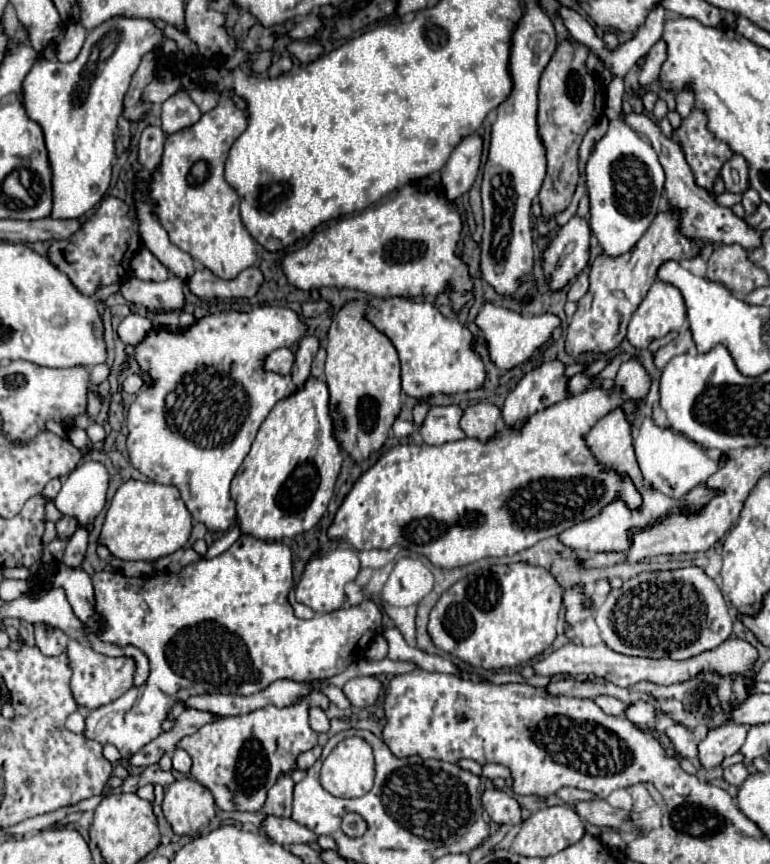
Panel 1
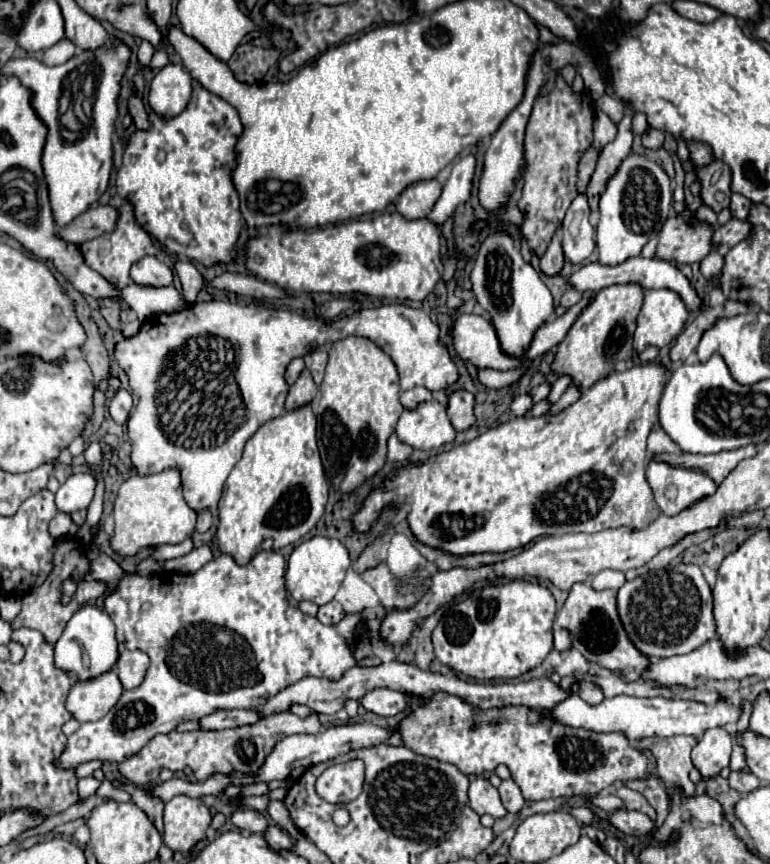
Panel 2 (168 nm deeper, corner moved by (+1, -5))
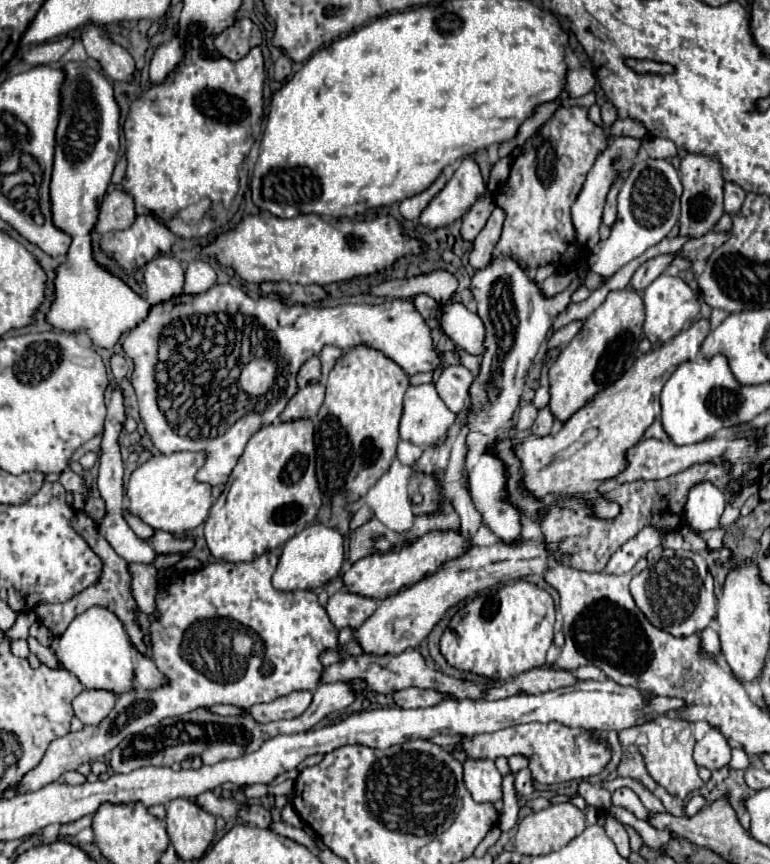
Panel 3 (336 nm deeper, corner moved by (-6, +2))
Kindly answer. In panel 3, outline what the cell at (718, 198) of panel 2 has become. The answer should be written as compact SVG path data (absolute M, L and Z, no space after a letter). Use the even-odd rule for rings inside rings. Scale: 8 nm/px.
M687 154L681 160L681 180L683 180L683 196L681 196L679 236L701 238L723 216L723 184L725 184L725 180L721 178L721 164L709 156Z

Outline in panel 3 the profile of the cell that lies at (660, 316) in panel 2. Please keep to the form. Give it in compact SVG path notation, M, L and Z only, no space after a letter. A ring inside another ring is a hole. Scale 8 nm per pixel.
M661 274L655 278L643 292L645 302L645 326L643 332L653 346L663 344L677 336L683 328L687 328L699 314L699 298L697 294L679 278L679 276L665 276Z

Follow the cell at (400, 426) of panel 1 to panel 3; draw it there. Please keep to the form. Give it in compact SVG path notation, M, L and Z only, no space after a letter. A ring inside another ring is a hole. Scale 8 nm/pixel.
M401 440L399 446L397 446L397 458L399 458L401 464L411 466L421 454L423 454L423 448L419 448L419 446L411 444L411 442L403 442L403 440Z

